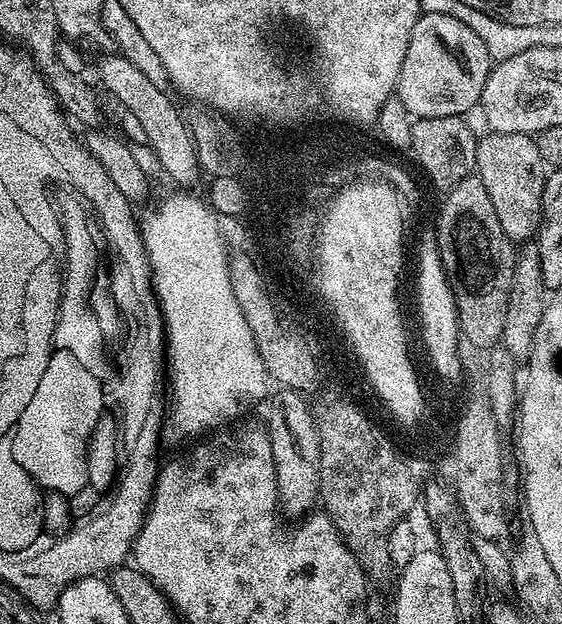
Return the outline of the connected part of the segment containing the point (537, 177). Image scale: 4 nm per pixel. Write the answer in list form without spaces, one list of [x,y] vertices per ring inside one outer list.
[[[487,133],[475,145],[475,171],[485,185],[485,193],[489,193],[489,201],[493,201],[501,229],[505,229],[512,244],[523,245],[534,240],[543,217],[545,182],[545,164],[538,142],[530,135]]]

